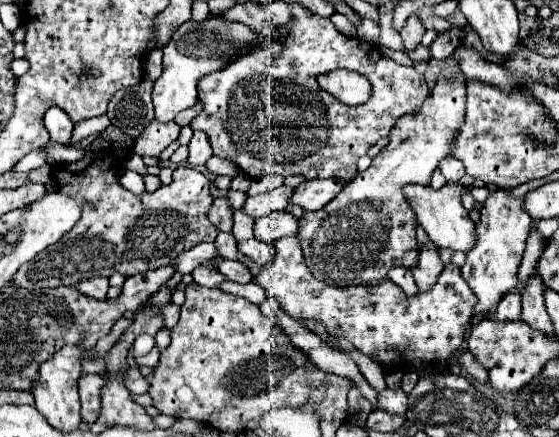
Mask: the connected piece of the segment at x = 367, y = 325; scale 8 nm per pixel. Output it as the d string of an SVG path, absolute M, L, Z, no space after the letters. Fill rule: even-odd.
M295 236L275 242L275 256L263 266L257 280L265 288L265 294L275 298L281 304L281 310L293 320L321 322L331 336L329 340L321 340L323 344L339 350L337 338L345 338L355 350L369 356L385 370L409 370L415 360L423 364L449 362L463 346L471 306L475 304L471 288L463 282L459 266L455 264L447 264L437 282L427 292L417 292L415 296L407 296L401 286L391 280L331 288L321 284L307 270L299 240Z

